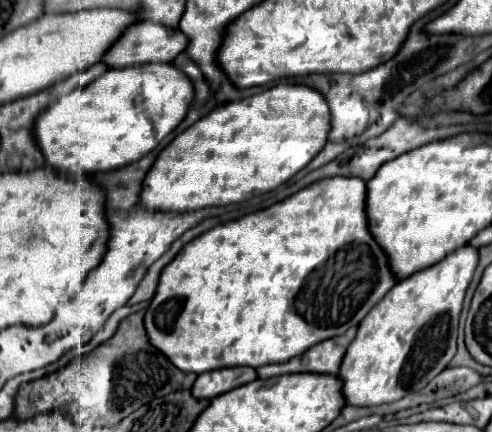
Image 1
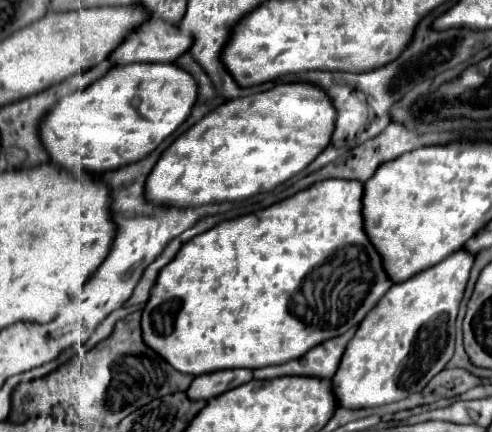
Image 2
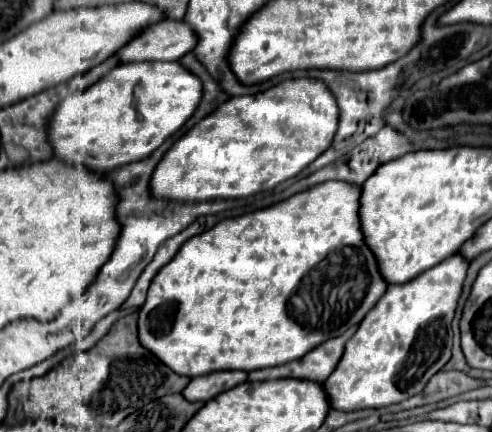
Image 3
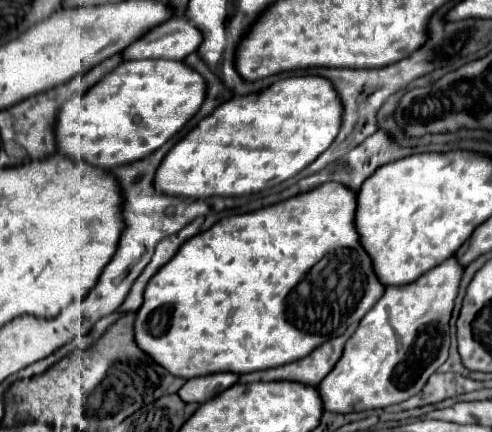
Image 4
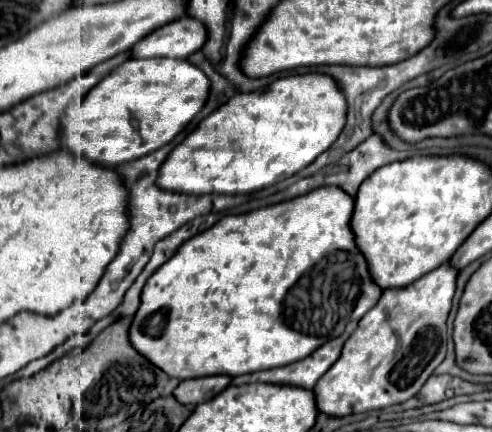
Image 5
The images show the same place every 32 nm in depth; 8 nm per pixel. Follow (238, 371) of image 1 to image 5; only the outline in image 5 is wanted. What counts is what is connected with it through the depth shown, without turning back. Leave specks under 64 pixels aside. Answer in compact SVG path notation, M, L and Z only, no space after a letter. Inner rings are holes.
M206 376L206 378L192 378L192 380L184 380L180 382L180 386L174 390L174 396L178 398L178 402L182 404L200 404L210 400L212 396L220 394L222 390L226 390L232 382L232 376Z

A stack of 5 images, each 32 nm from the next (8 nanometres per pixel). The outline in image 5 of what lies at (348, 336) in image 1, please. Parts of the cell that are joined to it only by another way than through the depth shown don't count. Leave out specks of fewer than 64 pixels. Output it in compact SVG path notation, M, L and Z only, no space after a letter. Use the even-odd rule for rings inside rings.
M352 326L346 328L346 332L334 340L328 340L312 356L306 356L304 360L298 360L296 364L280 366L280 368L270 368L262 372L252 372L252 374L242 374L232 380L234 386L248 384L248 382L268 382L268 384L294 384L302 388L314 388L316 382L334 366L334 362L340 358L342 346L352 334Z

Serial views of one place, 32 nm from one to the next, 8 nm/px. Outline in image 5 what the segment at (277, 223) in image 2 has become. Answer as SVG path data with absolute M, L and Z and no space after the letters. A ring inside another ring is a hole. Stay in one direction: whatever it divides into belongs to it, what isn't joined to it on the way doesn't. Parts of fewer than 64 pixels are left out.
M316 188L308 194L302 194L292 200L286 200L286 202L280 202L274 206L266 206L266 208L260 208L260 210L254 210L248 214L224 216L212 228L196 234L192 240L186 240L176 250L172 260L168 260L164 266L158 268L158 272L154 272L148 278L148 282L142 290L142 304L140 304L138 312L134 314L134 320L130 326L132 346L142 356L146 356L152 364L162 368L168 376L180 378L180 380L214 376L214 374L240 376L240 374L248 374L248 372L278 368L278 366L292 364L292 362L306 358L320 344L324 344L324 340L328 342L328 340L340 336L348 322L360 320L382 296L382 288L376 286L376 282L370 274L370 268L368 268L368 260L364 260L364 254L360 252L360 248L354 240L354 232L352 232L352 224L350 224L352 212L354 212L352 196L344 196L344 192L340 192L340 188Z

